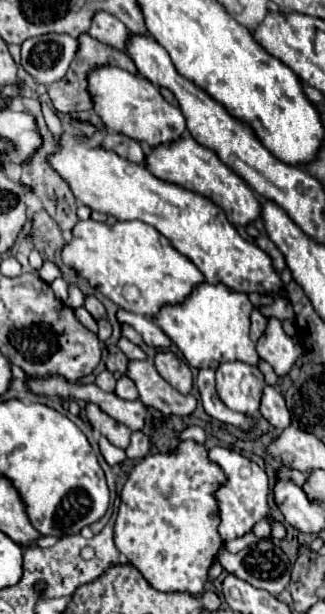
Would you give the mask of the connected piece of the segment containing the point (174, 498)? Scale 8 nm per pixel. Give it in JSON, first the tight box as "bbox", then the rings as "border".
{"bbox":[115,441,225,595],"border":[[[183,441],[173,453],[149,455],[129,473],[129,479],[121,491],[119,519],[115,521],[115,545],[157,591],[183,591],[189,595],[199,595],[203,591],[207,571],[223,545],[217,533],[219,509],[213,497],[215,489],[223,481],[225,473],[219,469],[219,465],[209,461],[207,449],[195,441]]]}

